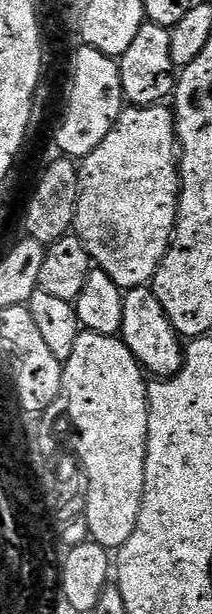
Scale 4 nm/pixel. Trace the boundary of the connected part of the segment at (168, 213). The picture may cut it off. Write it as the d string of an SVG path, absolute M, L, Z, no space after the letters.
M161 104L126 107L107 138L99 142L90 156L84 157L83 172L87 177L88 191L90 188L101 199L101 216L113 227L113 236L121 247L121 260L125 263L126 270L137 279L134 281L152 281L169 253L179 219L179 197L182 190L174 113L170 109L168 112Z

